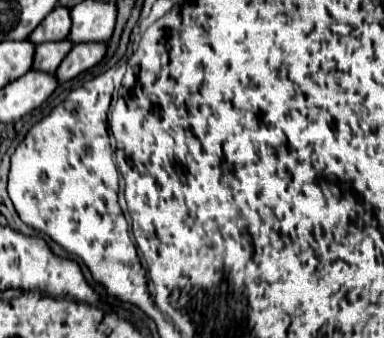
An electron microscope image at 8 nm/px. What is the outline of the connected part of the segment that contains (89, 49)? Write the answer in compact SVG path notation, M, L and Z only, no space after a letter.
M84 42L84 44L76 44L70 54L64 58L64 62L60 64L60 68L56 70L56 76L60 82L66 82L74 76L78 76L80 72L96 66L104 56L106 56L108 46L104 42Z

